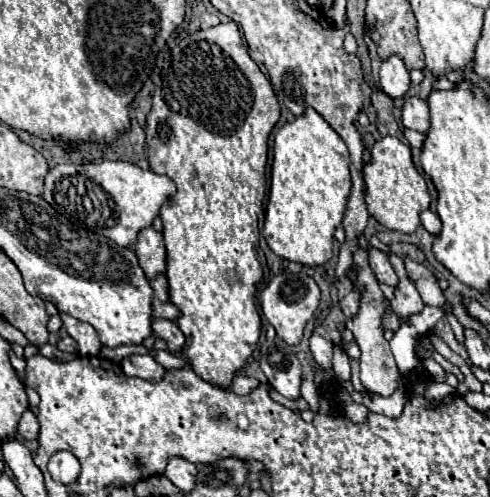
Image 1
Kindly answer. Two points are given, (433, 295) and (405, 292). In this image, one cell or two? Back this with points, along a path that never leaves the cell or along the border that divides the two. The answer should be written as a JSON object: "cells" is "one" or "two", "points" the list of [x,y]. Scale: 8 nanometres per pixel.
{"cells":"two","points":[[402,258],[409,279],[414,283],[422,301],[427,306]]}

